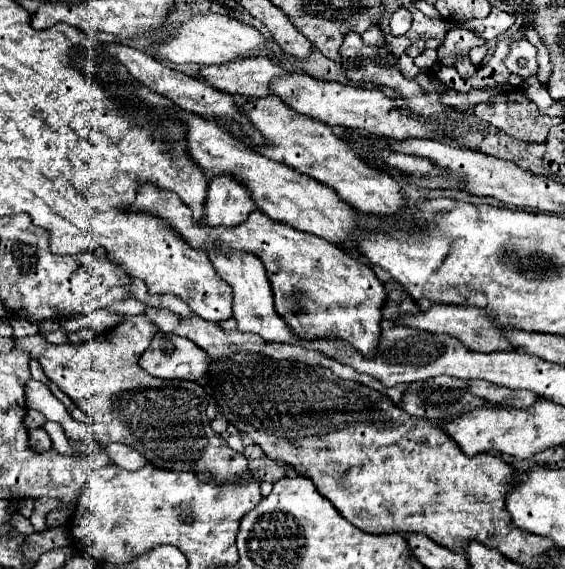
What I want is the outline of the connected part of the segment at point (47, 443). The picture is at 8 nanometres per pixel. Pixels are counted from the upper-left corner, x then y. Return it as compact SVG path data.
M36 428L36 430L30 430L30 448L36 450L36 452L44 452L52 446L52 440L50 436L46 434L44 428Z

